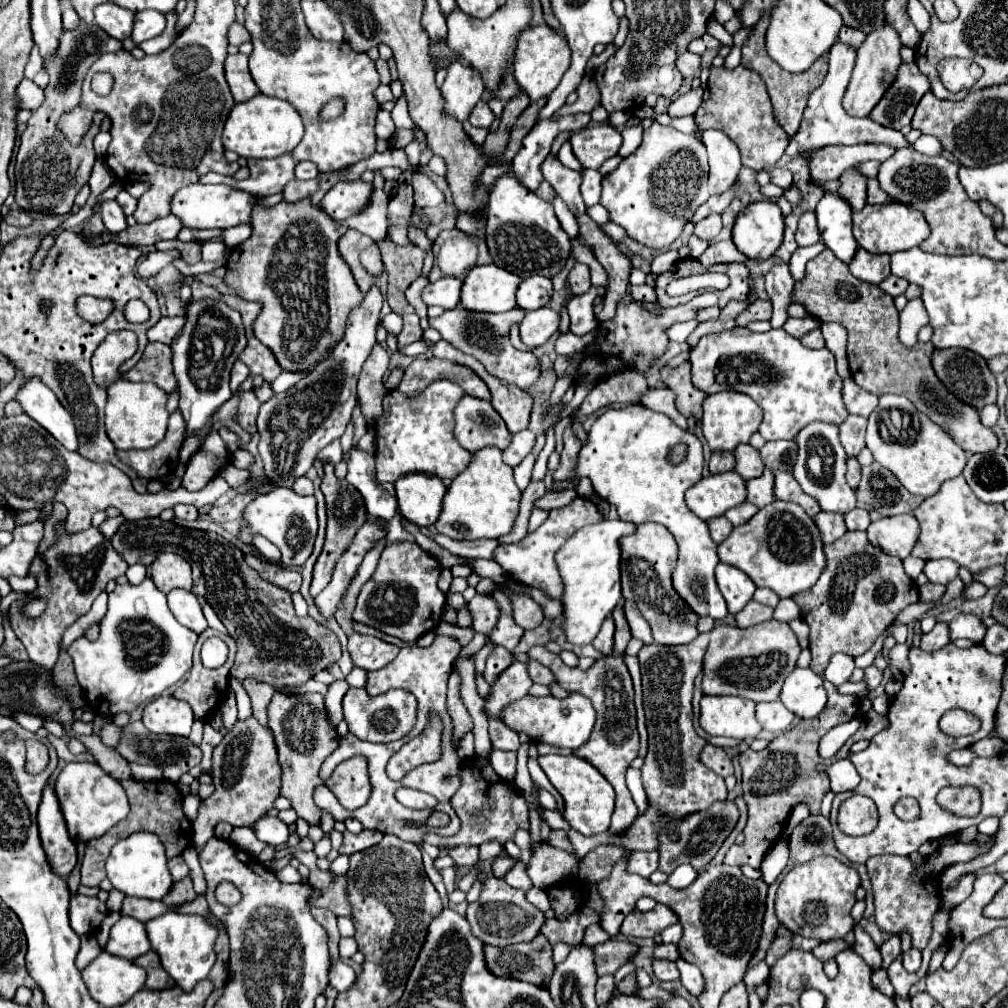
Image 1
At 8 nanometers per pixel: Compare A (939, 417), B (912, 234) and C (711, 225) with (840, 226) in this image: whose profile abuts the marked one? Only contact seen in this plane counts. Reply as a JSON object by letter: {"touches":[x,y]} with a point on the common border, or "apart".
{"A":{"touches":[835,255]},"B":{"touches":[852,232]},"C":"apart"}

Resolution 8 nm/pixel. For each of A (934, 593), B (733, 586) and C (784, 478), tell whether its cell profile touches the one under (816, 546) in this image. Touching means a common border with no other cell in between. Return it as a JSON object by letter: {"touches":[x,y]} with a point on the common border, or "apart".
{"A":"apart","B":{"touches":[741,570]},"C":{"touches":[797,504]}}

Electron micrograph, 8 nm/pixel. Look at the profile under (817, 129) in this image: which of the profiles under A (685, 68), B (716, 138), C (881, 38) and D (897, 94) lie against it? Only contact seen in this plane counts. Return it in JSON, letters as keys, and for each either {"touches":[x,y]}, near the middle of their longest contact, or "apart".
{"A":"apart","B":"apart","C":{"touches":[845,91]},"D":{"touches":[881,123]}}

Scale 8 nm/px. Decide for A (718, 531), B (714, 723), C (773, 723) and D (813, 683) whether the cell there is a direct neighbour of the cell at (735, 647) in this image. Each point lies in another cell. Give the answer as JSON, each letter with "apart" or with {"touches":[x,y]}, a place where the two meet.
{"A":"apart","B":{"touches":[731,694]},"C":{"touches":[767,701]},"D":{"touches":[784,681]}}

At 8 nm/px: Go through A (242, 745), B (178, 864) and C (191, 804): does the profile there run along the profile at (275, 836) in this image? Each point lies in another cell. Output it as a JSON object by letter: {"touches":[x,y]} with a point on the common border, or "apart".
{"A":{"touches":[256,820]},"B":"apart","C":"apart"}

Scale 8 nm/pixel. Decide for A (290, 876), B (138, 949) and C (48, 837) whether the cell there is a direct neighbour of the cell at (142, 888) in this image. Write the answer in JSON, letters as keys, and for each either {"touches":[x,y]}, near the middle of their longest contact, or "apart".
{"A":"apart","B":"apart","C":"apart"}

